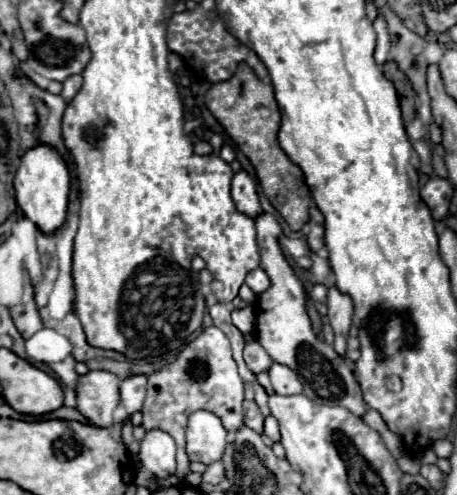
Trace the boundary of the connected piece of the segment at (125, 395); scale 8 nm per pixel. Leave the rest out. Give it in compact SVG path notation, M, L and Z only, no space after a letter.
M135 374L121 382L121 404L129 414L139 412L145 400L145 388L147 388L147 376Z

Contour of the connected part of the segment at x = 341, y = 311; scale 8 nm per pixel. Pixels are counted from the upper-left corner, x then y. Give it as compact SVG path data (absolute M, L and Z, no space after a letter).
M329 288L327 308L329 308L327 318L329 318L331 328L335 332L333 348L335 348L335 352L341 358L345 358L345 348L347 348L347 338L349 338L349 326L351 326L351 318L353 318L353 302L349 300L349 296L337 292L337 288Z

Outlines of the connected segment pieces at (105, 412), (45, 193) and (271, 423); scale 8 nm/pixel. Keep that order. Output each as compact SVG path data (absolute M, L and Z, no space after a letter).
M91 370L79 378L77 410L99 428L113 424L113 410L119 404L119 378L111 372Z
M31 148L19 162L19 170L15 174L15 194L17 204L25 218L37 224L43 234L53 234L63 226L67 216L67 198L69 198L69 170L61 156L53 152L53 148Z
M265 416L265 422L263 422L263 432L273 440L277 442L281 436L279 436L279 428L277 428L277 420L273 416Z

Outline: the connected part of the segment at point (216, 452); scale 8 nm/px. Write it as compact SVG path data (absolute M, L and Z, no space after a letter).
M197 410L187 424L187 456L191 462L211 464L221 460L227 446L227 432L213 412Z

